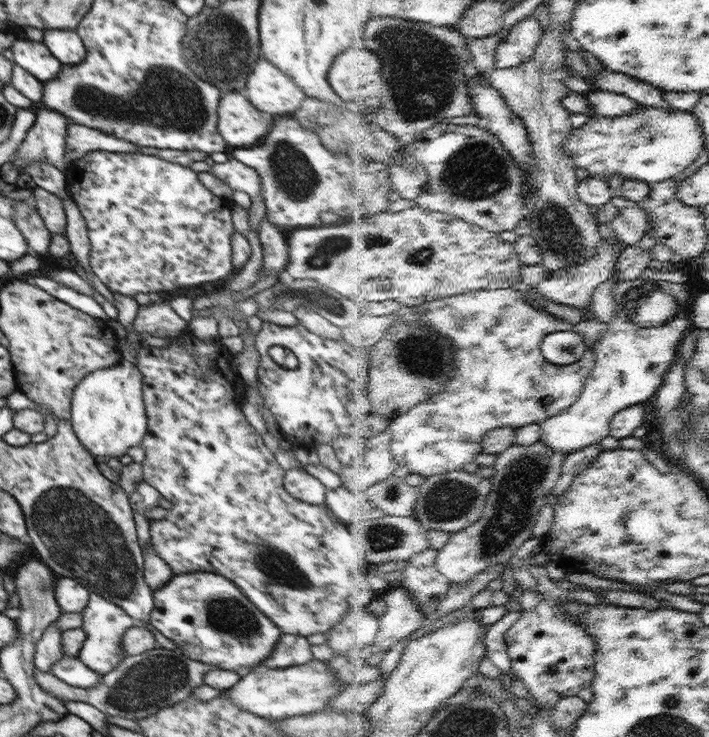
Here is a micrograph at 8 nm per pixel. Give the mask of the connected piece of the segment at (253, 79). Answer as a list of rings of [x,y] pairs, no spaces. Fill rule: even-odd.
[[[260,54],[248,76],[244,92],[250,103],[272,116],[290,116],[300,108],[306,93],[274,63]]]

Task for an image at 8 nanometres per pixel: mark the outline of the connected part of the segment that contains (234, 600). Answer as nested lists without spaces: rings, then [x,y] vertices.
[[[202,571],[173,574],[162,587],[153,591],[153,600],[150,623],[176,644],[179,653],[241,675],[258,670],[283,634],[234,582],[218,574]]]

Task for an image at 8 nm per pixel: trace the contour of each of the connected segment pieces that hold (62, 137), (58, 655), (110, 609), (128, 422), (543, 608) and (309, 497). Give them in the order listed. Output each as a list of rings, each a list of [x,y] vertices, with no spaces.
[[[46,107],[38,109],[32,128],[28,130],[26,138],[18,146],[14,158],[10,161],[20,172],[24,170],[24,167],[30,161],[46,161],[46,163],[54,165],[58,170],[67,172],[70,164],[65,160],[64,156],[66,156],[66,128],[68,128],[70,122],[71,120],[65,117],[64,114],[57,113],[52,109]]]
[[[58,619],[44,629],[44,635],[36,643],[34,666],[42,672],[50,672],[50,667],[63,657],[61,651],[62,635],[58,627]]]
[[[89,594],[89,601],[82,611],[83,625],[82,630],[86,632],[86,639],[78,653],[77,658],[82,660],[90,670],[94,670],[98,676],[108,674],[125,657],[120,649],[122,636],[128,628],[136,624],[135,620],[128,616],[120,606],[108,602],[102,598],[102,594]]]
[[[121,358],[112,367],[94,370],[88,374],[72,393],[69,422],[86,450],[96,459],[120,457],[131,446],[140,446],[147,433],[147,413],[143,399],[142,373],[138,367]]]
[[[554,597],[543,599],[534,610],[521,610],[521,617],[506,632],[506,643],[508,644],[508,654],[512,660],[512,669],[516,676],[521,679],[529,694],[536,697],[538,708],[554,707],[563,698],[576,696],[586,688],[593,688],[596,678],[596,652],[598,652],[598,639],[592,636],[592,631],[586,625],[577,624],[578,615],[572,615],[564,611],[564,604],[578,604],[579,600],[574,597]]]
[[[293,468],[285,471],[284,487],[290,495],[302,502],[313,505],[325,502],[327,488],[320,480],[302,469]]]

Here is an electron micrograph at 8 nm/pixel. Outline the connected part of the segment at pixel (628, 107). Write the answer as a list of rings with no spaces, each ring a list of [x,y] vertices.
[[[592,90],[587,93],[592,107],[596,114],[605,117],[618,117],[626,114],[632,114],[636,110],[640,110],[643,104],[630,98],[626,94],[618,94],[612,91],[606,90]]]

